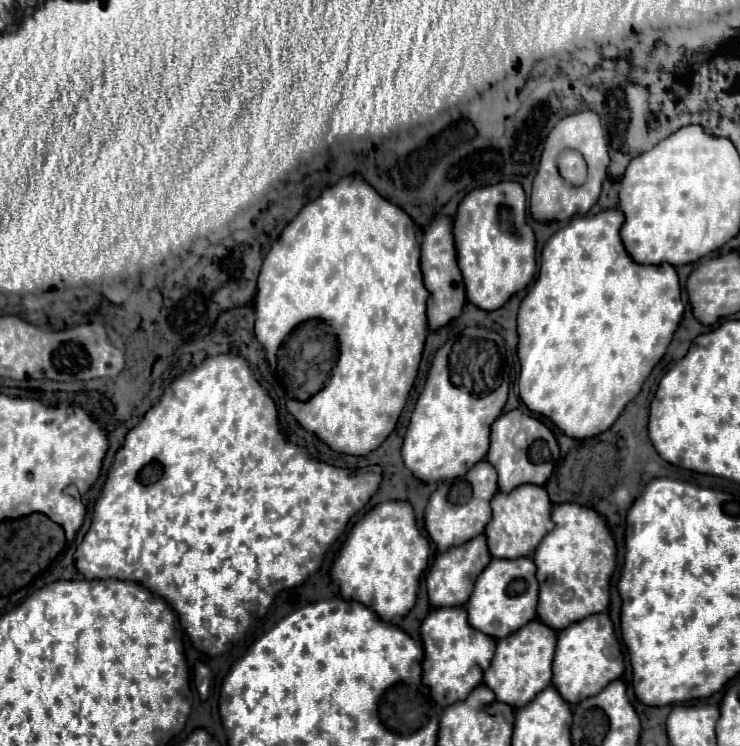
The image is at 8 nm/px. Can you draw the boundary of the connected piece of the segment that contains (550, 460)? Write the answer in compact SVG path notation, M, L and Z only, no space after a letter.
M509 411L501 415L491 425L491 447L487 453L487 461L497 469L499 475L499 491L511 493L515 487L531 483L531 485L545 485L545 481L551 477L551 471L555 467L555 461L559 457L557 441L549 427L545 427L541 421L537 421L537 435L535 435L535 417L525 415L521 411Z

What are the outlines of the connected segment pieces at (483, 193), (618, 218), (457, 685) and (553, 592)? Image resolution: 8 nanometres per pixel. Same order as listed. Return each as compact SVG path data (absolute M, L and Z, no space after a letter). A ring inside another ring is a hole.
M505 181L491 187L471 191L459 205L453 219L453 237L457 245L457 263L463 273L467 299L483 309L495 311L507 303L511 295L525 289L533 279L535 267L535 237L527 225L525 193L519 183ZM509 207L513 219L513 231L503 231L499 221L499 209Z
M611 209L611 211L603 211L599 215L593 215L593 217L575 217L569 225L559 229L545 243L545 247L541 251L541 267L539 267L537 281L533 281L533 285L529 287L525 299L521 301L521 313L517 315L517 335L519 335L517 357L521 363L519 397L527 405L529 411L547 417L567 437L577 437L577 439L597 437L597 433L603 433L605 429L609 429L617 421L617 417L621 415L625 405L631 399L635 399L635 395L643 387L643 381L649 377L653 367L665 355L667 345L671 343L671 337L679 325L681 315L683 315L683 303L681 303L681 295L679 295L679 279L677 279L675 267L669 263L663 263L663 265L637 265L637 263L633 263L631 257L625 253L625 247L623 247L621 237L619 237L621 225L623 225L623 213L619 209Z
M465 607L433 609L421 623L419 633L421 633L423 649L425 649L421 681L429 685L431 699L439 707L447 707L457 701L463 701L481 683L483 671L489 667L493 659L495 641L483 635L481 631L469 627Z
M575 503L555 505L551 519L555 529L541 539L533 555L539 581L537 619L555 631L561 631L571 623L607 609L609 577L615 569L615 541L599 513Z

